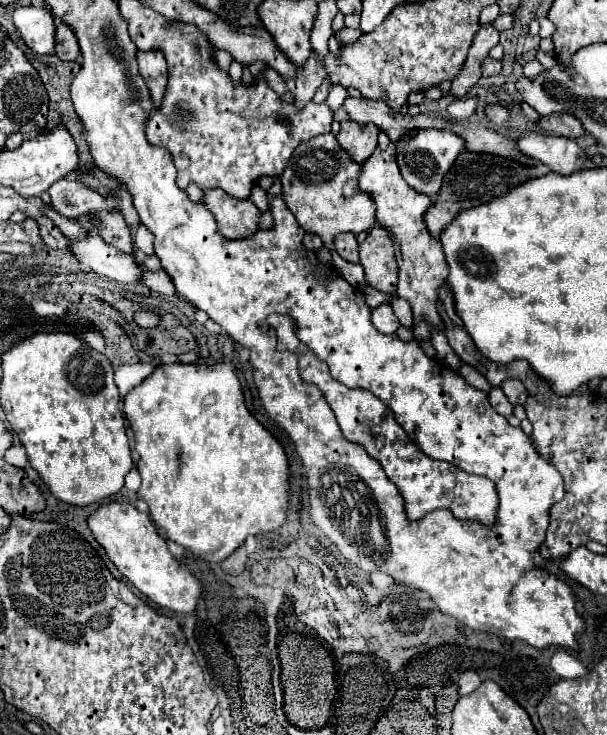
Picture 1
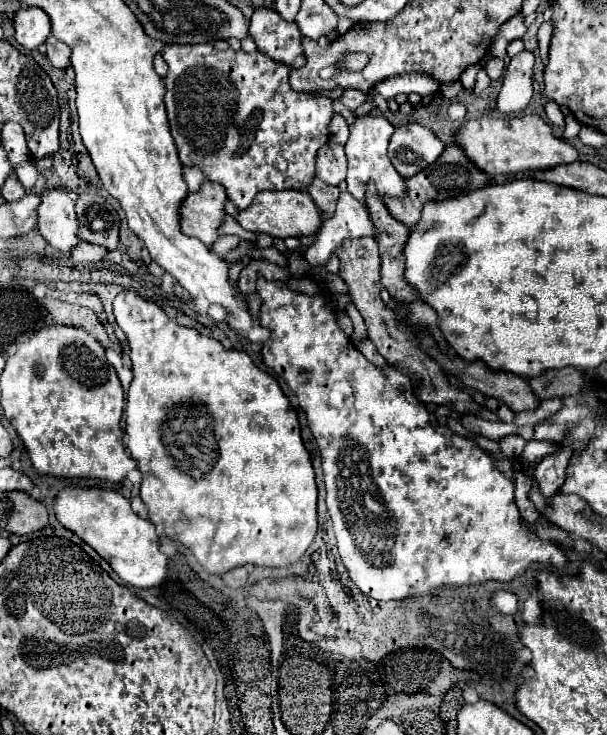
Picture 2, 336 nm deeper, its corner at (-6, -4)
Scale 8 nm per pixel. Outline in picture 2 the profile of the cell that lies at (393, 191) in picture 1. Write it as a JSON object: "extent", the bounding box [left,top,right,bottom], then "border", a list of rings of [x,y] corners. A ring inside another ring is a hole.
{"extent":[346,115,406,201],"border":[[[364,115],[358,117],[356,123],[350,127],[350,137],[346,141],[346,157],[348,157],[348,191],[360,201],[364,201],[364,193],[366,193],[366,185],[372,181],[380,193],[380,197],[394,197],[394,199],[402,199],[406,195],[406,179],[394,169],[394,165],[390,163],[388,157],[388,143],[390,137],[394,133],[394,127],[390,125],[390,121],[382,115],[372,117],[372,115]]]}

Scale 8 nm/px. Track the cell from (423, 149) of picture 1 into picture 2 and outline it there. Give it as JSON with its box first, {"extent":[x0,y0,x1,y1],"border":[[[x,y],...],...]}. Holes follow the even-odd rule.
{"extent":[388,125,444,177],"border":[[[402,125],[394,131],[388,145],[388,157],[402,177],[414,177],[428,169],[444,151],[444,143],[426,127]]]}

